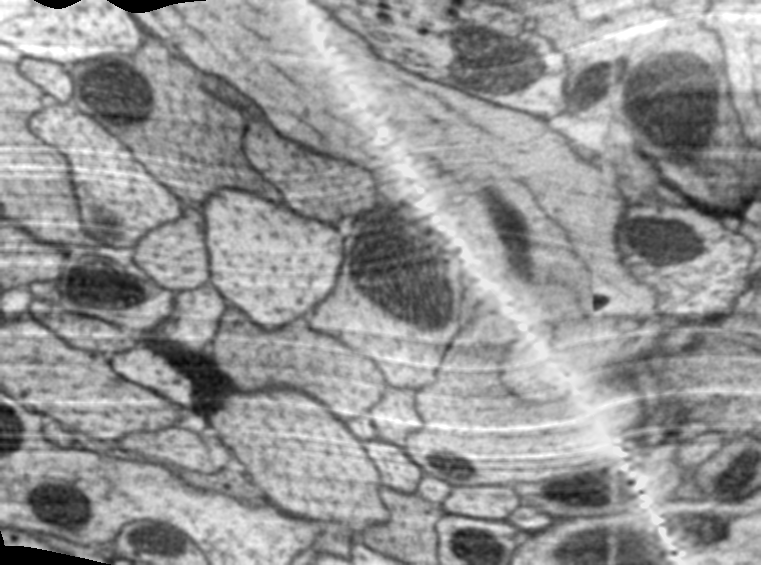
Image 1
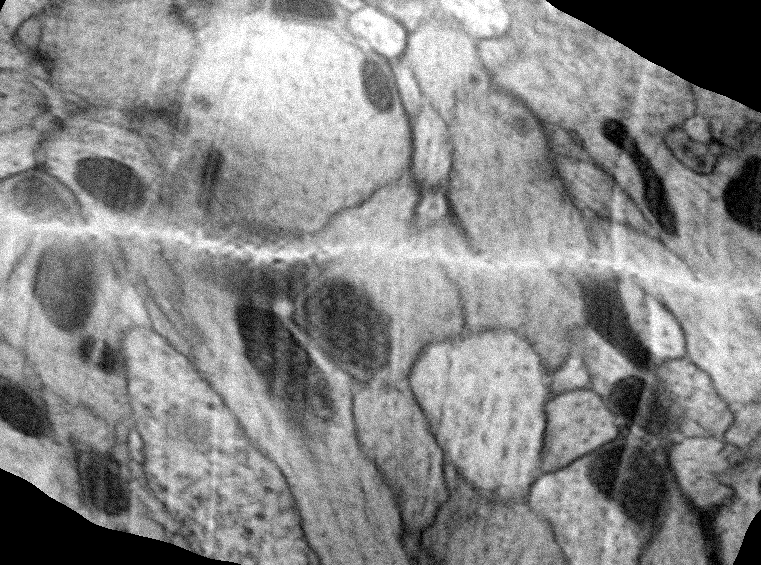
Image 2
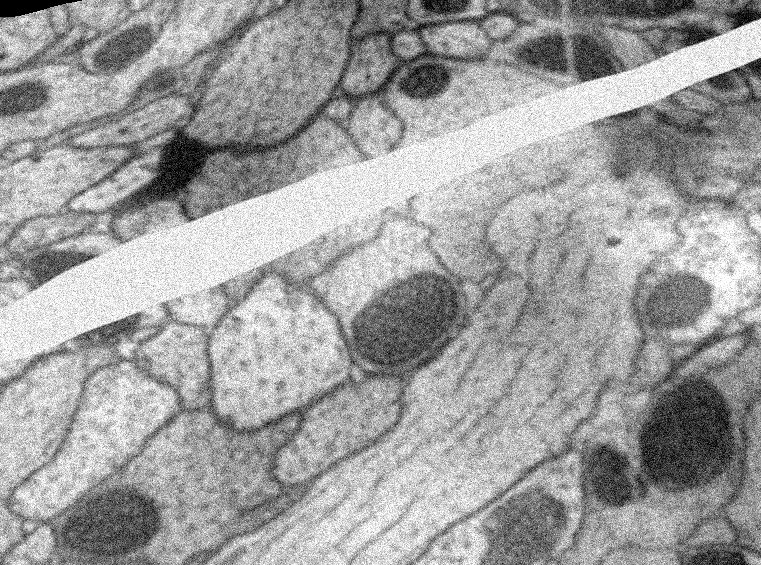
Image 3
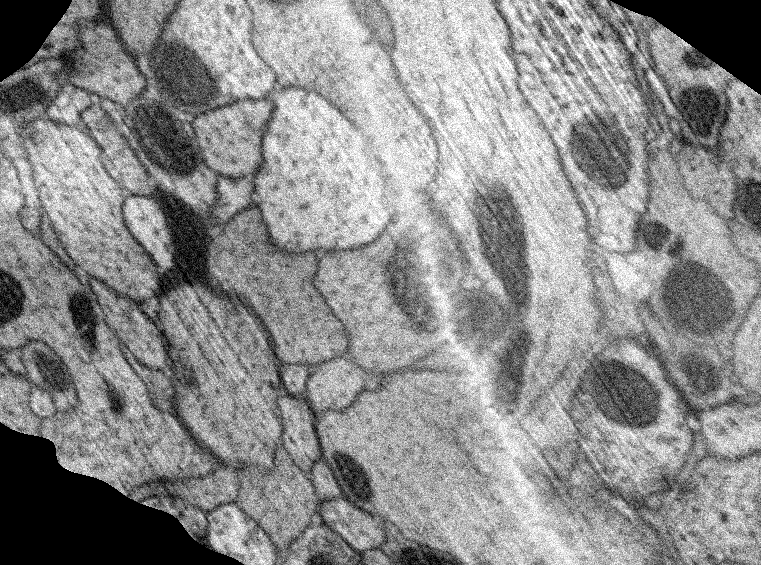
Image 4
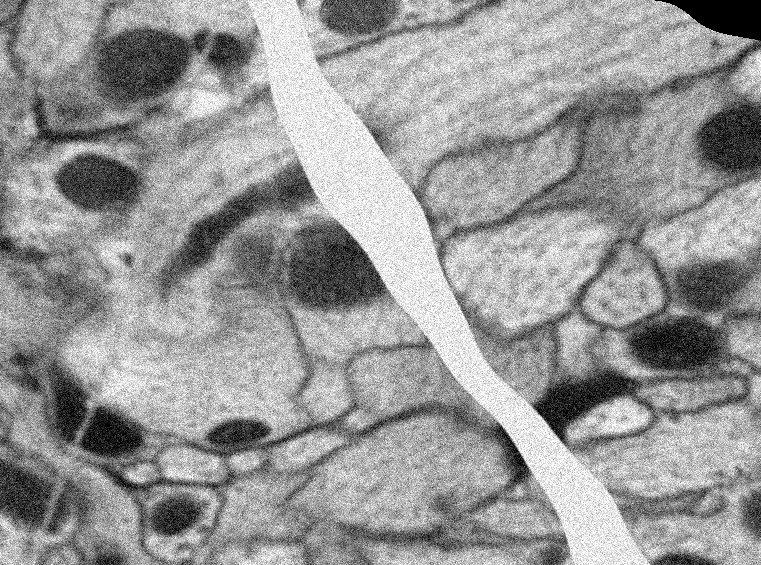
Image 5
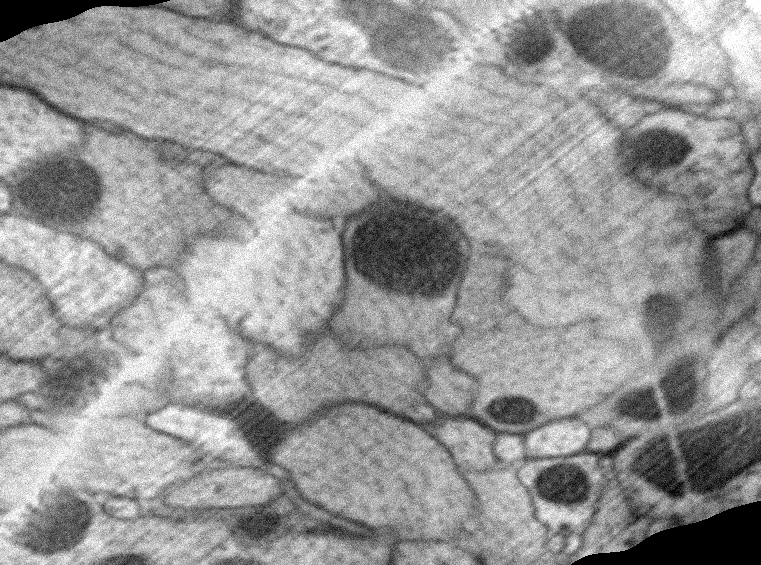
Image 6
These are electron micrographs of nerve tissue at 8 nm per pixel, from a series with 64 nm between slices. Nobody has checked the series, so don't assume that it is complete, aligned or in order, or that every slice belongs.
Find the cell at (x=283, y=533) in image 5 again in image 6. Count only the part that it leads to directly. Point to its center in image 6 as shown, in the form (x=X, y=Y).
(x=507, y=528)

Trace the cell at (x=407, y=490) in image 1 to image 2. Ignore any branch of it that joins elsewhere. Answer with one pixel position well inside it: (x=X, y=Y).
(x=432, y=165)

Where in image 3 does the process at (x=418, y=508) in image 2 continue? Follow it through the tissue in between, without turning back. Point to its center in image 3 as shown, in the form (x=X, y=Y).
(x=337, y=424)

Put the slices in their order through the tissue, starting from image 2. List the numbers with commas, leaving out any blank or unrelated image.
2, 4, 5, 1, 3, 6

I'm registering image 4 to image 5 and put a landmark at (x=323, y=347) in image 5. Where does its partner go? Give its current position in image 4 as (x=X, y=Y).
(x=373, y=359)

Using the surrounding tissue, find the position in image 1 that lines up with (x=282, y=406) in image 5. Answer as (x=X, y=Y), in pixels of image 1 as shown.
(x=426, y=433)

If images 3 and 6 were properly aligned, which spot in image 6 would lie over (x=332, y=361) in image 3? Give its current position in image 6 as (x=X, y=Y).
(x=322, y=241)

